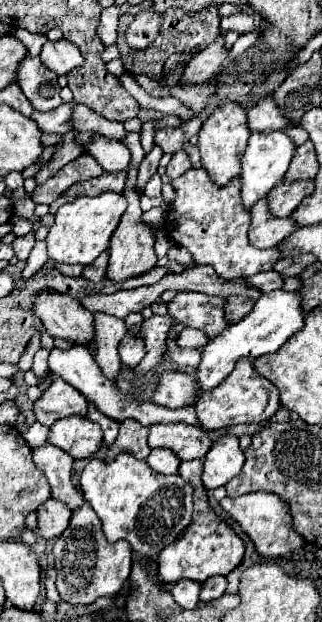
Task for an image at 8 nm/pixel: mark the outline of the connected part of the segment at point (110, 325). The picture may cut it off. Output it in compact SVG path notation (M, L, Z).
M95 314L95 360L103 368L103 374L111 380L115 380L121 370L117 346L125 334L127 326L123 320L107 314Z

